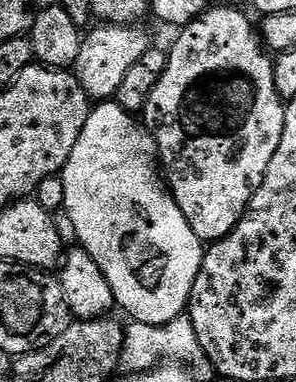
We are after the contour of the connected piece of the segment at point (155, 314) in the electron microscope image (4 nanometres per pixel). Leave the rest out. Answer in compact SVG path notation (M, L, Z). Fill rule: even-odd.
M102 101L90 109L87 124L83 124L83 132L79 132L79 140L75 140L75 152L71 152L65 169L61 171L59 176L63 180L63 188L65 189L64 208L70 213L72 223L75 224L80 249L86 250L91 256L91 260L95 260L95 264L99 264L103 276L107 276L107 284L111 284L114 303L120 309L122 306L130 314L128 317L132 321L142 322L143 324L158 326L182 317L189 304L191 288L195 288L195 276L199 276L199 268L205 258L205 250L199 236L195 236L195 232L191 232L191 224L187 224L187 216L183 216L179 204L173 198L173 193L169 191L162 171L159 169L157 145L153 135L145 129L144 125L134 115L129 114L122 106L117 105L116 101Z

